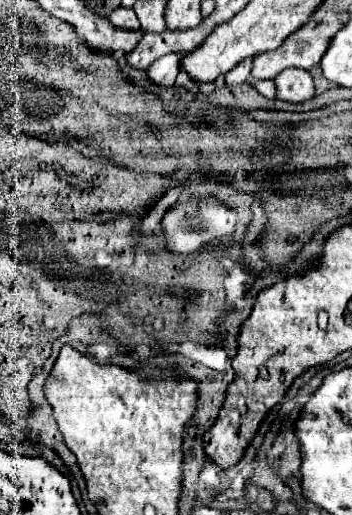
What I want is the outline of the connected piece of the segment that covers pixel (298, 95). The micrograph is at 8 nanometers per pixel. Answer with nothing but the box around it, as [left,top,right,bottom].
[275,67,315,103]

